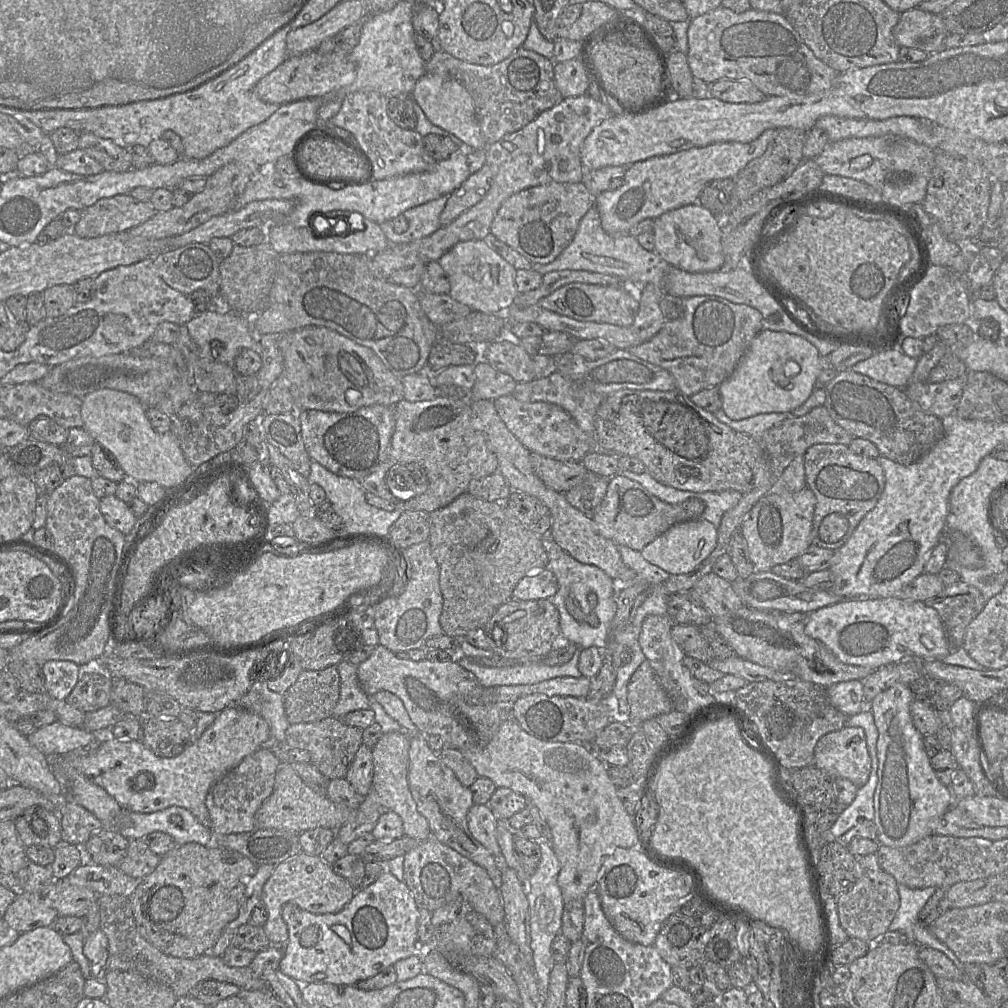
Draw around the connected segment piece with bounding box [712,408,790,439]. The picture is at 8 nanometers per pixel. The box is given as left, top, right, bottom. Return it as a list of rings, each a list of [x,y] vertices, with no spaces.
[[[722,408],[712,414],[714,414],[721,423],[735,431],[748,434],[757,439],[761,439],[767,430],[790,416],[790,413],[763,413],[743,420],[732,420],[725,414]]]

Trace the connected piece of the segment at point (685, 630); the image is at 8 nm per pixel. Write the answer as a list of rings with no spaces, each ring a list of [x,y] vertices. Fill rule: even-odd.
[[[674,624],[671,629],[673,639],[682,648],[685,655],[709,663],[714,659],[712,649],[702,634],[700,627],[686,624]]]

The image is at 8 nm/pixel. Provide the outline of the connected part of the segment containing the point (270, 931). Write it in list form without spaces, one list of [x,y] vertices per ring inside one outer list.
[[[300,852],[294,857],[277,864],[263,887],[261,903],[268,913],[264,926],[270,944],[281,946],[288,940],[287,924],[282,918],[282,908],[291,903],[313,914],[331,914],[340,912],[353,898],[356,889],[343,877],[337,875],[332,866],[321,859]]]

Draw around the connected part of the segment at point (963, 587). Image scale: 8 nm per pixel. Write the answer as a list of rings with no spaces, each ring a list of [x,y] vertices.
[[[959,580],[923,603],[938,612],[950,647],[957,650],[962,647],[966,627],[983,610],[986,601],[976,587]]]

